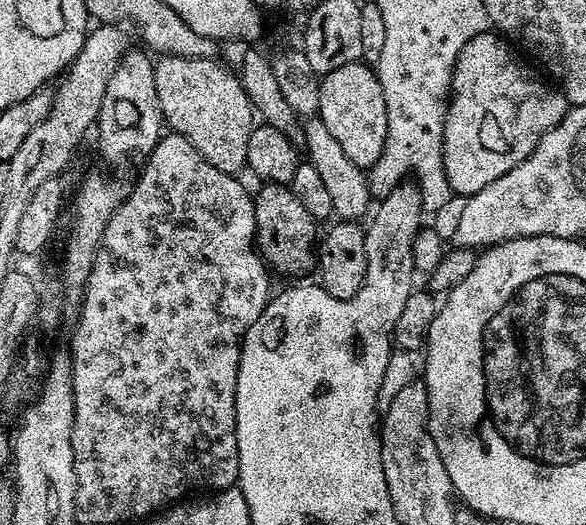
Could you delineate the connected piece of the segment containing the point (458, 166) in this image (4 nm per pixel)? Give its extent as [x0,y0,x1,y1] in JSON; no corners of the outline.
[443,30,569,196]

